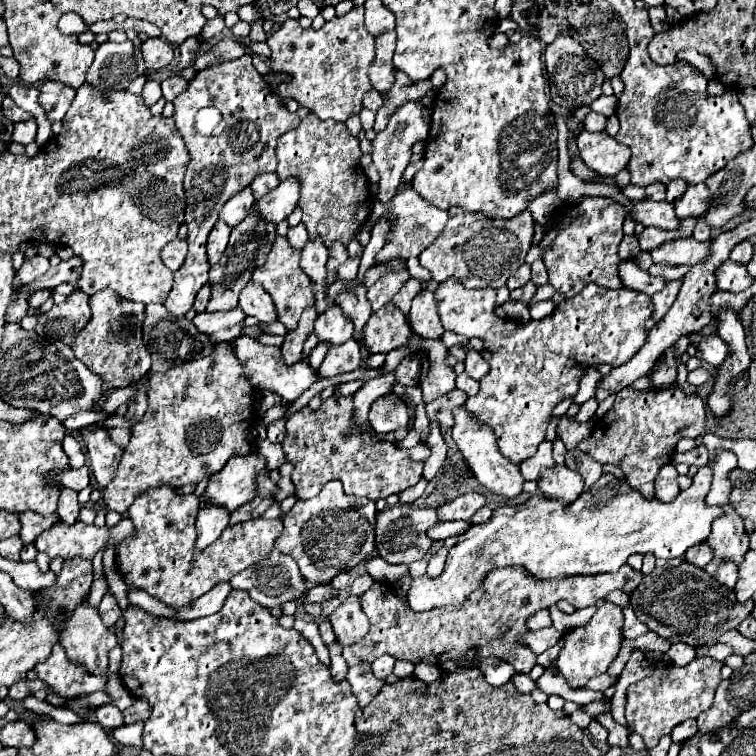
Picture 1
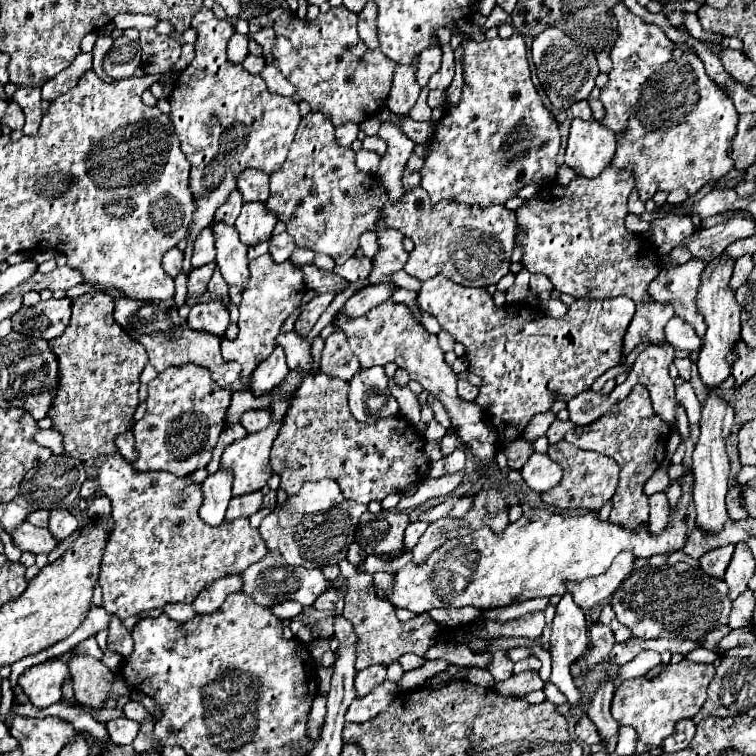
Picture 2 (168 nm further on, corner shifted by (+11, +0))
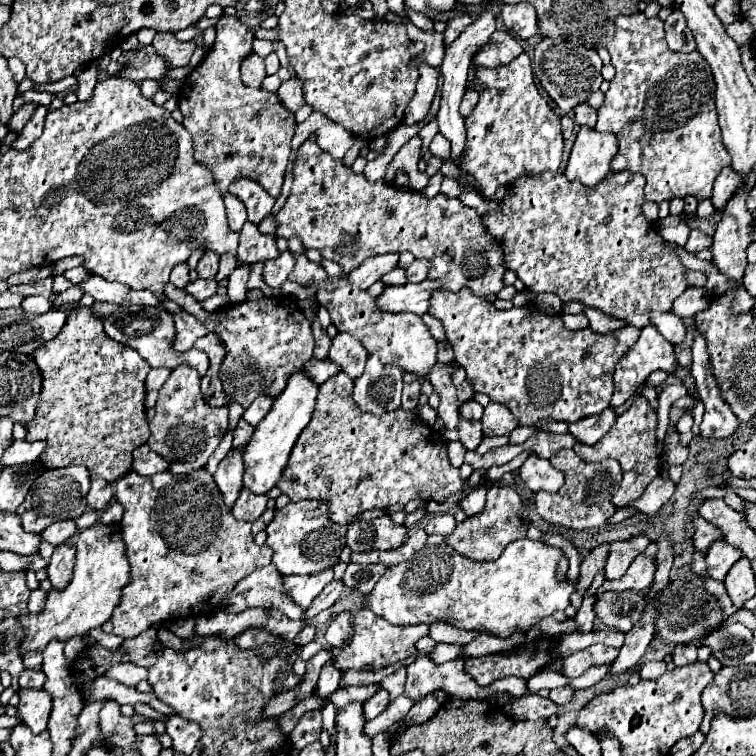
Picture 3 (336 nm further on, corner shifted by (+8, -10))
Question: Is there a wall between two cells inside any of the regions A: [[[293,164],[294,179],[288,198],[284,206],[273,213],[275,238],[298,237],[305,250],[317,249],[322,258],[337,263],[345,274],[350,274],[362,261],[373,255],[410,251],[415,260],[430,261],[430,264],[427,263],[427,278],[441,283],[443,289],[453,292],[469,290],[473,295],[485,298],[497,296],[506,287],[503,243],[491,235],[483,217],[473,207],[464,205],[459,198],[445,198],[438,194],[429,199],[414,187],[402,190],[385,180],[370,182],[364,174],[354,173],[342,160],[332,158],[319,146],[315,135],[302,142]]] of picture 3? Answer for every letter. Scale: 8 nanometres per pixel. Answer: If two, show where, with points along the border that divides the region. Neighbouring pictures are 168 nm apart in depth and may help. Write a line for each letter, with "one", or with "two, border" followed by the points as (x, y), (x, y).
A: one

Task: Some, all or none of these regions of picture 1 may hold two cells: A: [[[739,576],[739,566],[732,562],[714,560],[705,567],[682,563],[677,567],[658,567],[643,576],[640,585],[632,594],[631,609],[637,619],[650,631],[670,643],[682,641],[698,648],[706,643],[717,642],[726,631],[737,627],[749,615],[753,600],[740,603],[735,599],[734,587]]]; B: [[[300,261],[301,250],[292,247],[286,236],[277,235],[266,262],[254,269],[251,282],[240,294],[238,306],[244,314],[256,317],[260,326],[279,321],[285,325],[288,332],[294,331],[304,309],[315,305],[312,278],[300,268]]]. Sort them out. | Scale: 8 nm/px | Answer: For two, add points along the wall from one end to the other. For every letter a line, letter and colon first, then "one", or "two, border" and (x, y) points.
A: two, border (703, 568), (716, 581), (732, 590)
B: two, border (251, 282), (259, 284), (270, 297), (276, 309), (276, 317), (279, 320)

